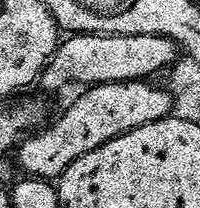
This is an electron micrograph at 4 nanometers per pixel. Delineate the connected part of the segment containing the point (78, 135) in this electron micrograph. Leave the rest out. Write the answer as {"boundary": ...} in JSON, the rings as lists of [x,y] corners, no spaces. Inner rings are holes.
{"boundary":[[[143,80],[118,82],[117,84],[98,84],[89,87],[56,121],[53,119],[39,134],[32,134],[19,145],[20,164],[25,168],[27,175],[32,178],[56,182],[61,176],[86,154],[94,154],[106,142],[126,134],[130,130],[138,130],[142,126],[150,126],[159,120],[169,119],[173,115],[173,94],[167,87],[151,88],[151,83]]]}

